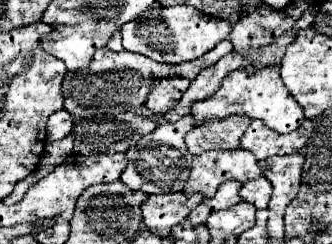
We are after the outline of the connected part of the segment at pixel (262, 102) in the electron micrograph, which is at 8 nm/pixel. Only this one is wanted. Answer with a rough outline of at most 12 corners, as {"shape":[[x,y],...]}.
{"shape":[[280,65],[224,77],[192,105],[206,117],[246,115],[278,133],[306,119],[280,81]]}

